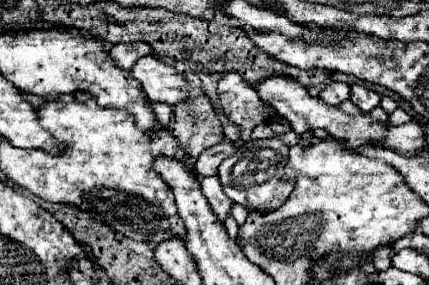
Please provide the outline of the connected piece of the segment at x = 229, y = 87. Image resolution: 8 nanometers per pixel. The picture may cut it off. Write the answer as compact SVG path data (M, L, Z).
M228 73L218 83L218 99L222 103L222 109L230 121L234 121L240 127L242 141L250 139L252 129L260 121L272 121L276 119L276 111L264 101L260 101L256 89L252 89L244 77L238 73Z

